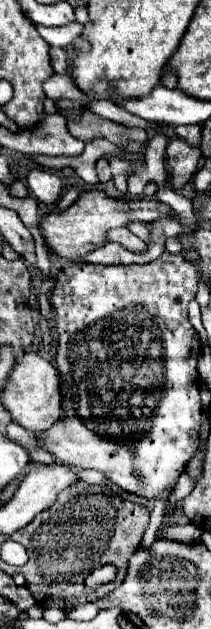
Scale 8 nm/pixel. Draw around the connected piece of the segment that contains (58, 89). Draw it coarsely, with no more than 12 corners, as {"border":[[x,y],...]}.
{"border":[[69,74],[43,82],[51,100],[83,100],[85,94]]}

